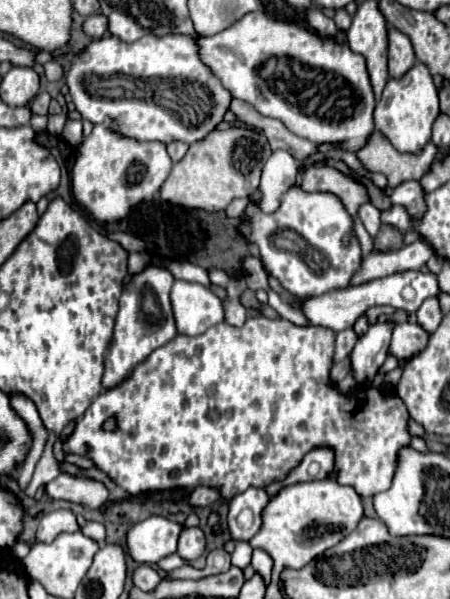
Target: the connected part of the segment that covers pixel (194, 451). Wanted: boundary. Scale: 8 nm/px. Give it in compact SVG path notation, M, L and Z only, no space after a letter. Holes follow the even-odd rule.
M247 317L243 327L233 327L229 323L219 323L213 325L211 329L207 329L203 335L197 337L185 337L185 335L177 335L171 343L159 347L157 351L151 353L151 357L141 363L139 367L135 367L133 375L121 383L119 387L101 393L93 399L93 403L89 405L87 413L83 419L77 421L75 433L69 437L67 443L63 443L65 451L71 451L75 455L85 455L89 459L93 459L97 463L97 467L101 471L105 471L119 487L123 487L129 495L139 495L145 491L163 491L163 489L173 489L173 487L219 487L221 497L231 499L239 493L243 493L245 489L251 487L265 487L271 481L283 479L293 467L297 467L303 459L303 455L307 451L311 451L313 447L321 447L321 445L329 445L335 449L335 469L339 471L339 483L341 485L351 485L361 497L373 497L379 491L389 489L393 473L395 473L395 457L397 451L405 445L409 445L409 433L407 433L407 407L403 405L403 401L395 395L395 393L385 393L385 389L359 389L351 395L341 395L337 391L337 387L329 381L329 371L333 367L333 347L335 347L335 333L331 329L325 327L297 327L293 323L289 323L287 319L267 319L267 317ZM115 415L119 429L109 433L103 431L101 425L107 417Z

